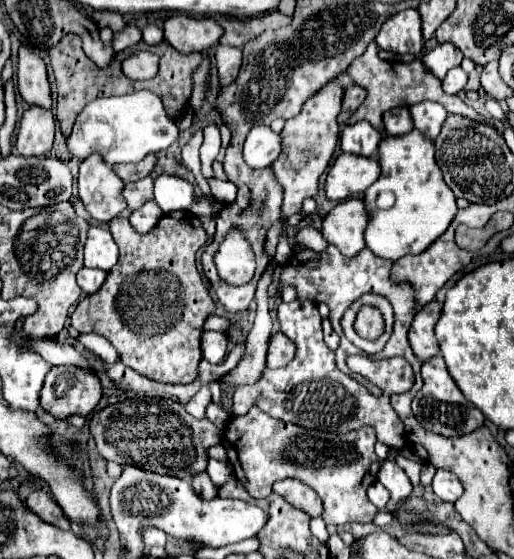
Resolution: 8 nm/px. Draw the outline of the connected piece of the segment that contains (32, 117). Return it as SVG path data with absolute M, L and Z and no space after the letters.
M32 106L24 112L24 118L16 136L16 150L22 156L44 156L54 144L54 114L46 108Z

